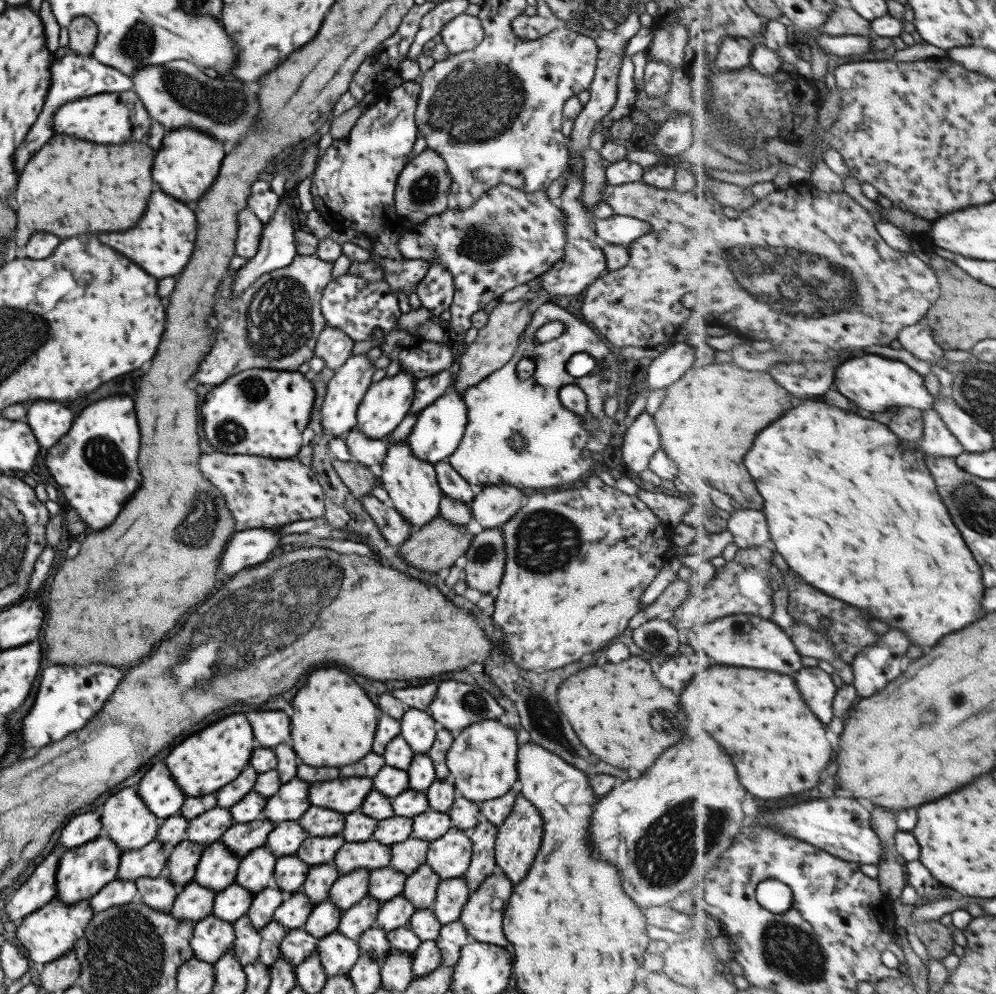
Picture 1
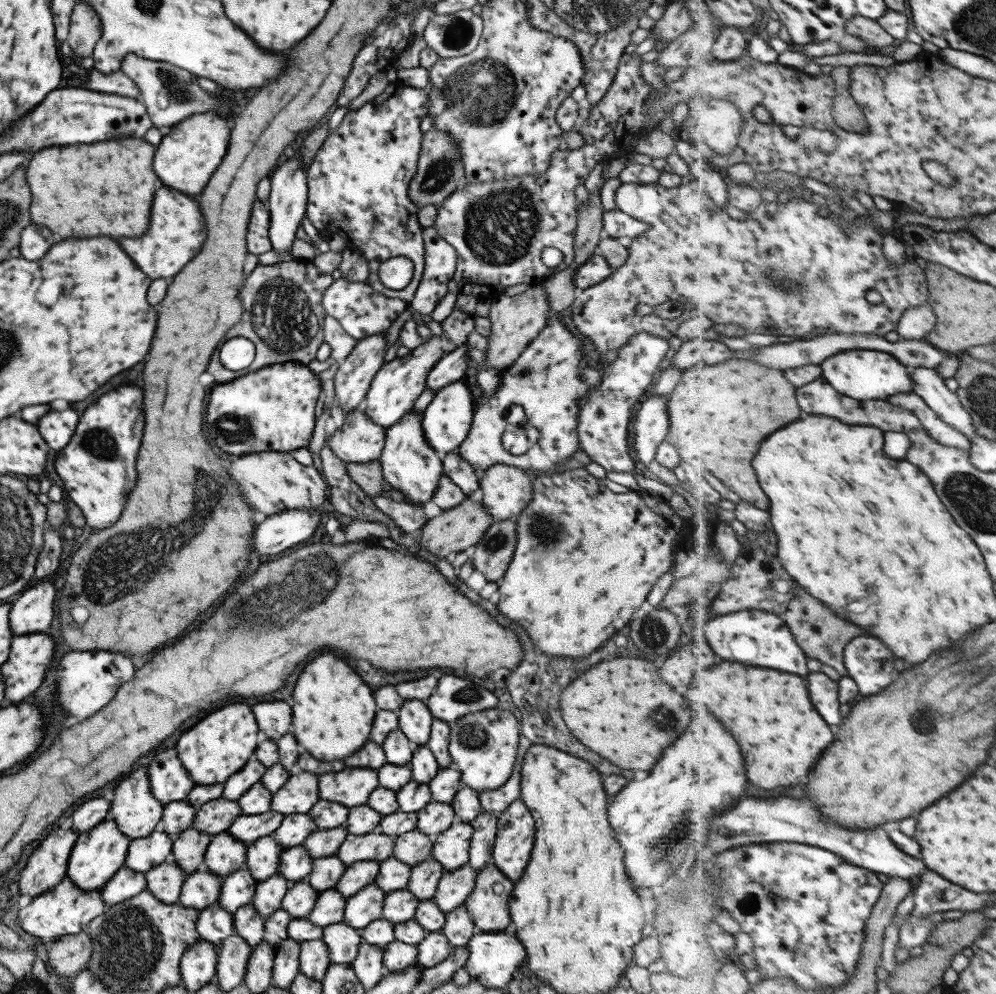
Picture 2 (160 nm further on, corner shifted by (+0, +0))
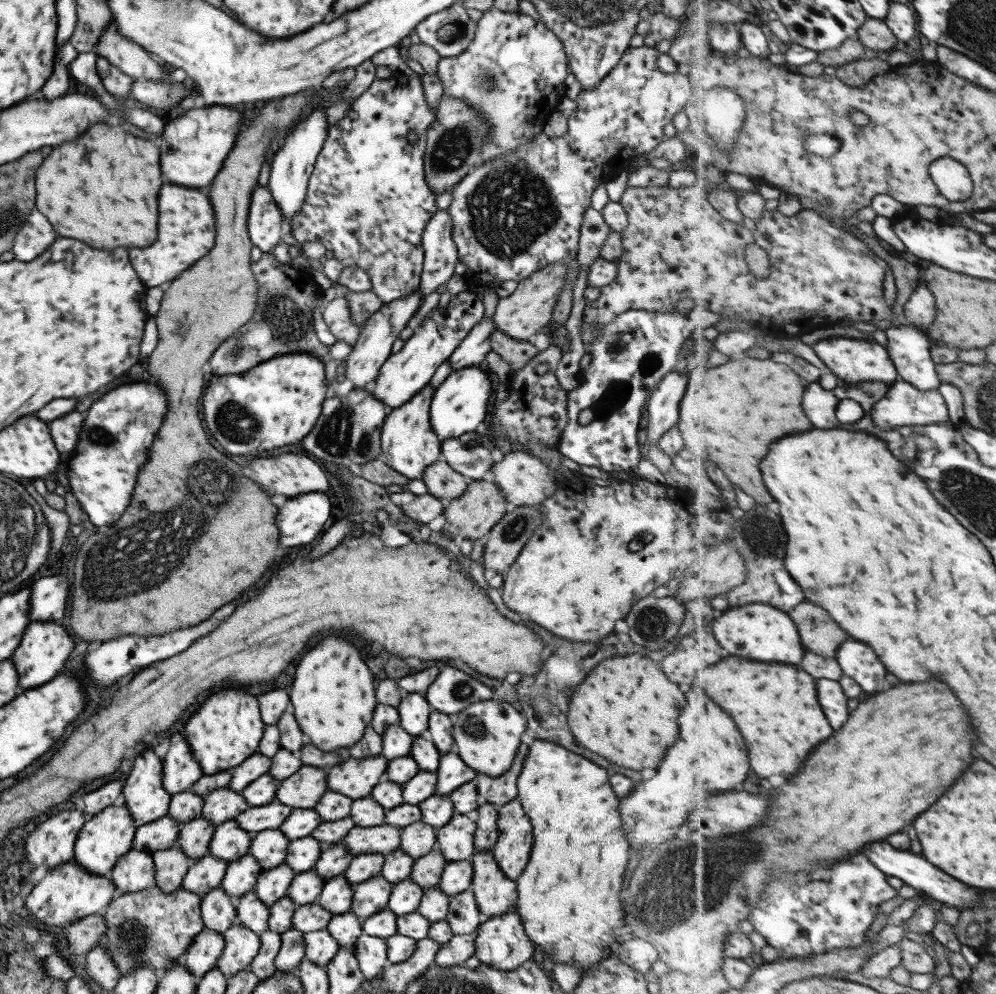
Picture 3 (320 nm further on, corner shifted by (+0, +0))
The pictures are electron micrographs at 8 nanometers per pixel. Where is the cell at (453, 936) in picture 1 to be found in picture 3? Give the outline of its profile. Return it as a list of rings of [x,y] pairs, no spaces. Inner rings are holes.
[[[470,889],[455,896],[448,897],[448,911],[445,922],[451,935],[467,935],[475,933],[480,926],[479,909]]]

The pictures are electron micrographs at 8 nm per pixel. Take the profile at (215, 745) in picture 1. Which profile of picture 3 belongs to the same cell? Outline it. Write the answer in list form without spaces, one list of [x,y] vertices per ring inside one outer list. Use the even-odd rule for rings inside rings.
[[[243,688],[219,689],[209,692],[189,716],[182,735],[186,738],[193,758],[203,775],[231,770],[246,757],[257,753],[264,724],[260,717],[257,696],[245,693]]]

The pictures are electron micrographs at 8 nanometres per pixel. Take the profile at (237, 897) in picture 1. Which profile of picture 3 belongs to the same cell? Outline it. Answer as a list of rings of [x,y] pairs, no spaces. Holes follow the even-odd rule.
[[[247,853],[233,862],[226,864],[220,887],[232,900],[242,897],[246,892],[253,890],[257,875],[261,868]]]

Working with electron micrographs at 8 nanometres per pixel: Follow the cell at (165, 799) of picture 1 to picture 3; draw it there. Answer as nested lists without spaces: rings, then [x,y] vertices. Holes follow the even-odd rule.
[[[181,733],[170,736],[169,746],[161,760],[161,786],[169,796],[190,791],[193,782],[202,775],[201,767],[193,758],[186,738]]]

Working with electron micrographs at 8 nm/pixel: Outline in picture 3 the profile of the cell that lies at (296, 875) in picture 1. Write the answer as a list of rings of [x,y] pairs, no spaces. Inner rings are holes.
[[[311,835],[290,840],[287,844],[284,864],[295,873],[314,868],[320,852],[324,849]]]

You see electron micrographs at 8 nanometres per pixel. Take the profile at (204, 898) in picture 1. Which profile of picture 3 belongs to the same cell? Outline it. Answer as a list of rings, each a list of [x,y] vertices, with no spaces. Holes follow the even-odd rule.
[[[204,855],[192,862],[180,885],[187,892],[192,892],[202,897],[206,892],[220,886],[225,867],[226,864],[223,860]]]

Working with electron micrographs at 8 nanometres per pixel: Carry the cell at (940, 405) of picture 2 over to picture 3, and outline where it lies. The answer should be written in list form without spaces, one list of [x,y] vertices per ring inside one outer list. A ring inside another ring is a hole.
[[[898,325],[887,329],[886,334],[889,338],[886,347],[901,380],[921,390],[938,389],[943,384],[931,354],[935,343],[925,330],[915,325]]]

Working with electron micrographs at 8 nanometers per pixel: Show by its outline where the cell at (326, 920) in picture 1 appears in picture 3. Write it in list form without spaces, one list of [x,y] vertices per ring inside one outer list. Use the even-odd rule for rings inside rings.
[[[342,875],[332,876],[322,883],[316,903],[328,910],[331,916],[343,914],[350,910],[353,885]]]

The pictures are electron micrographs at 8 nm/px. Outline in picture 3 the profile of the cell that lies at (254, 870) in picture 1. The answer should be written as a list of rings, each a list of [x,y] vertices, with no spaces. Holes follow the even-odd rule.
[[[278,829],[263,830],[252,835],[248,853],[261,870],[269,870],[284,862],[288,842]]]

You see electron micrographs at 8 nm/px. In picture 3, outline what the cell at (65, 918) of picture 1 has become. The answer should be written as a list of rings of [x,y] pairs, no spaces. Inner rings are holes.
[[[71,860],[47,870],[43,878],[26,895],[24,905],[30,915],[42,922],[44,927],[63,929],[85,916],[101,913],[115,895],[116,886],[107,875],[91,874],[91,871]]]

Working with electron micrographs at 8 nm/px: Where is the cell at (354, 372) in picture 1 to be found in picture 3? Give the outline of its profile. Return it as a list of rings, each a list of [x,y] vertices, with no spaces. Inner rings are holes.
[[[417,288],[403,298],[396,298],[395,301],[383,303],[381,310],[371,314],[371,318],[367,318],[367,322],[360,329],[358,338],[345,360],[345,371],[343,372],[345,372],[345,379],[354,385],[353,388],[365,389],[373,384],[383,362],[392,353],[391,347],[394,340],[398,338],[399,332],[406,325],[411,324],[411,318],[419,308],[421,300],[422,294]]]

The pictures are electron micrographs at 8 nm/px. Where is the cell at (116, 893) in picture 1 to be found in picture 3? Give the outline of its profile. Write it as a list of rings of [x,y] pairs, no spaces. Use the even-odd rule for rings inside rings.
[[[132,849],[115,862],[107,876],[116,886],[116,894],[121,894],[153,886],[154,874],[151,856]]]

